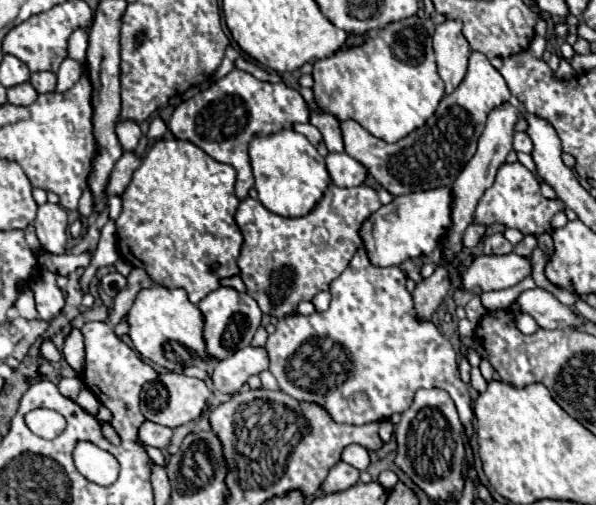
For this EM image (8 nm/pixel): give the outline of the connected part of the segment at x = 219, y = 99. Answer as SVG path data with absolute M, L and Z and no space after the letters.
M235 68L225 78L213 82L207 90L181 102L171 116L169 128L175 138L189 140L217 162L233 166L237 172L235 196L243 200L253 186L253 172L247 152L249 142L255 136L271 136L283 128L291 128L295 122L309 122L307 116L307 104L297 90L285 86L283 82L261 82Z

